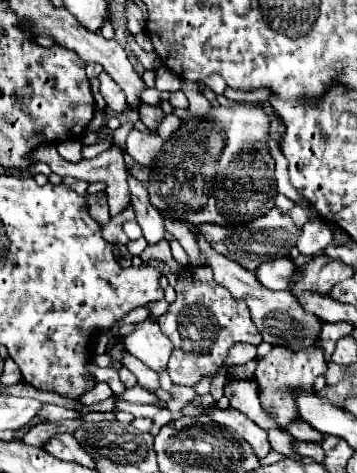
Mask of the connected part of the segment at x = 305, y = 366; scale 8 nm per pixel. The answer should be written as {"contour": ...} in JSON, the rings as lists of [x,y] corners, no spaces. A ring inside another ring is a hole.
{"contour":[[[314,342],[310,350],[298,350],[298,354],[290,354],[290,350],[282,350],[282,346],[274,346],[264,358],[258,358],[258,368],[256,368],[256,382],[260,388],[260,398],[264,408],[282,426],[300,418],[292,390],[312,390],[314,380],[324,370],[326,370],[324,350],[320,348],[318,342]]]}

